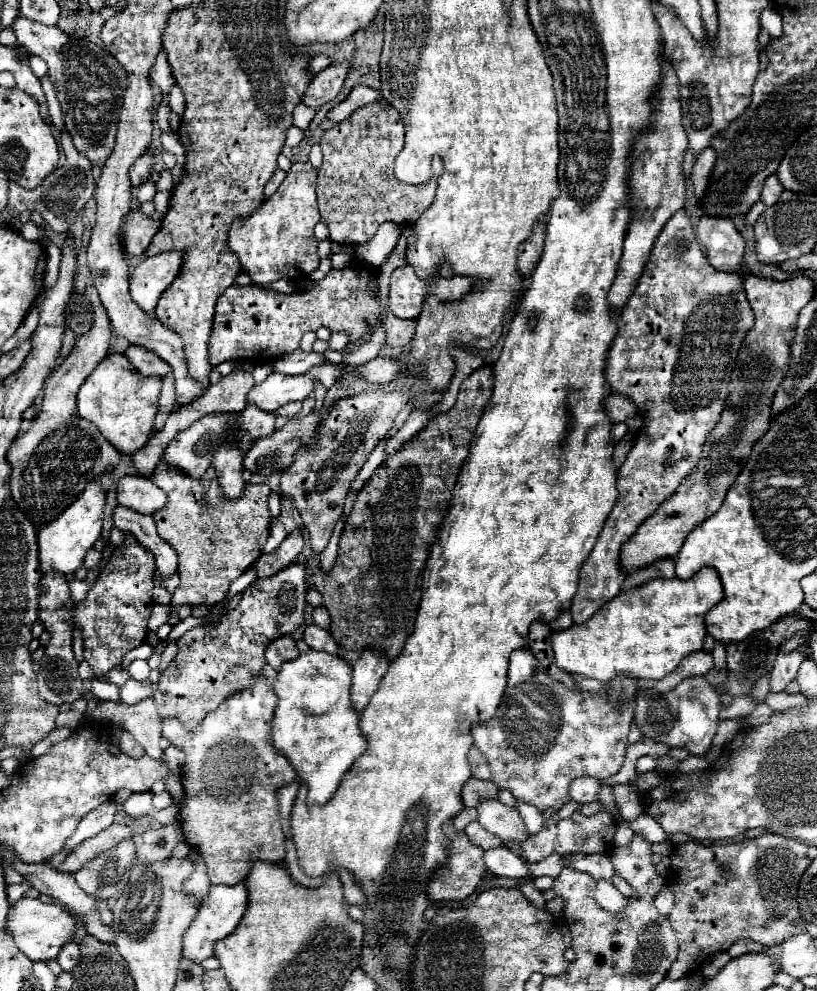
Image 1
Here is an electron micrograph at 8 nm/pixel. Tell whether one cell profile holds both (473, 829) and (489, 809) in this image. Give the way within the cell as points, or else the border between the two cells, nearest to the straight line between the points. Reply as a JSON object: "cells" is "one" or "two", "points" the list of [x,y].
{"cells":"two","points":[[477,821],[488,832],[491,832],[495,837],[498,837],[499,841],[502,841],[502,845]]}

